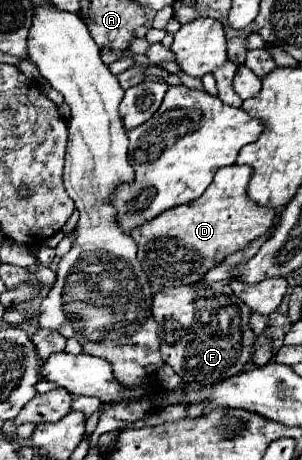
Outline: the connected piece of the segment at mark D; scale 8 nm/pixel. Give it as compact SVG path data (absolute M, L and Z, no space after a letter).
M248 165L222 167L216 171L214 181L202 197L180 207L172 207L152 221L132 229L130 235L138 243L138 261L152 283L160 287L192 285L228 255L268 233L276 211L262 209L246 197L250 177L252 169L248 169Z

